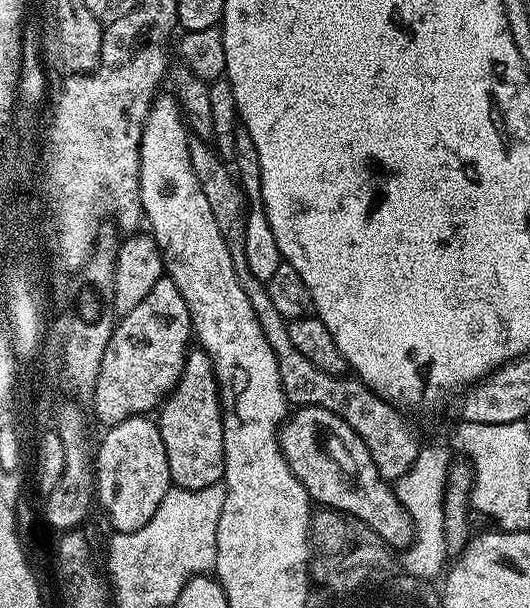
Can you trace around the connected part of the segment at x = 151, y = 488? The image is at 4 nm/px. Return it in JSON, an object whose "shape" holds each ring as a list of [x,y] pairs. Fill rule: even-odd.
{"shape":[[[151,416],[126,418],[116,426],[106,427],[105,433],[99,451],[96,449],[93,454],[97,506],[111,521],[112,531],[137,532],[137,528],[145,528],[153,520],[153,512],[161,508],[161,500],[173,488],[159,423]]]}

